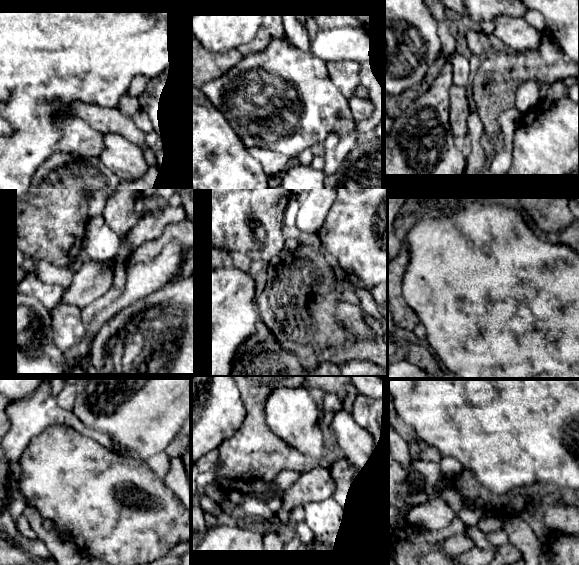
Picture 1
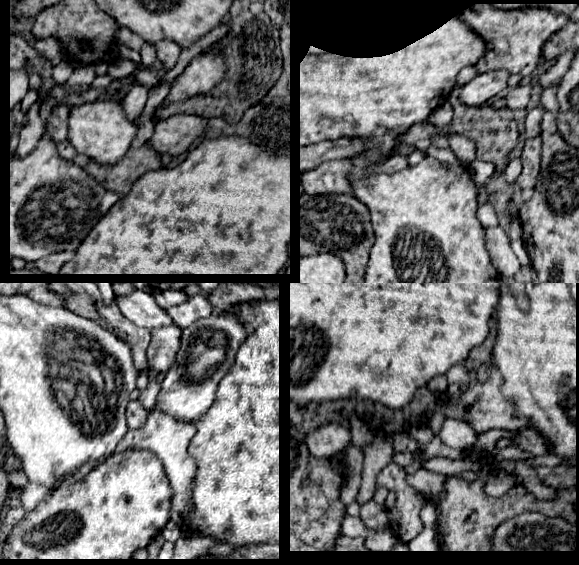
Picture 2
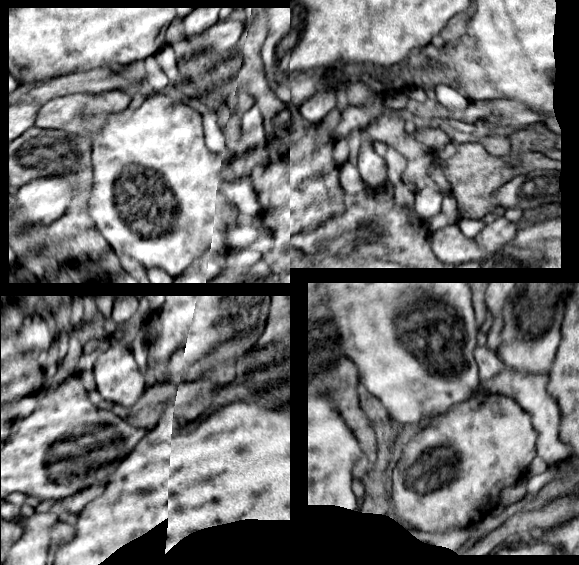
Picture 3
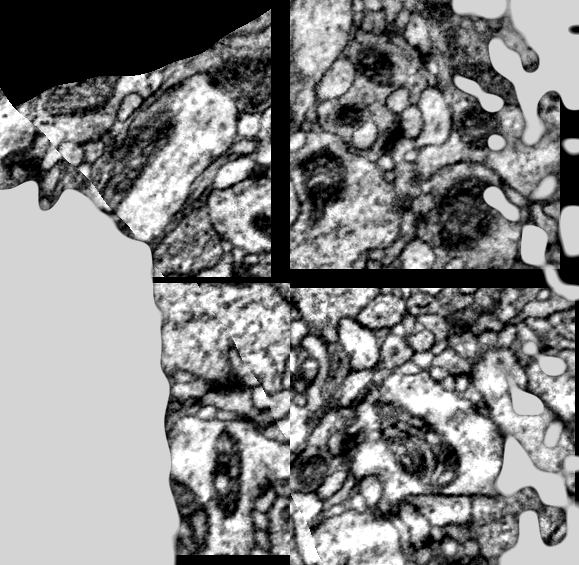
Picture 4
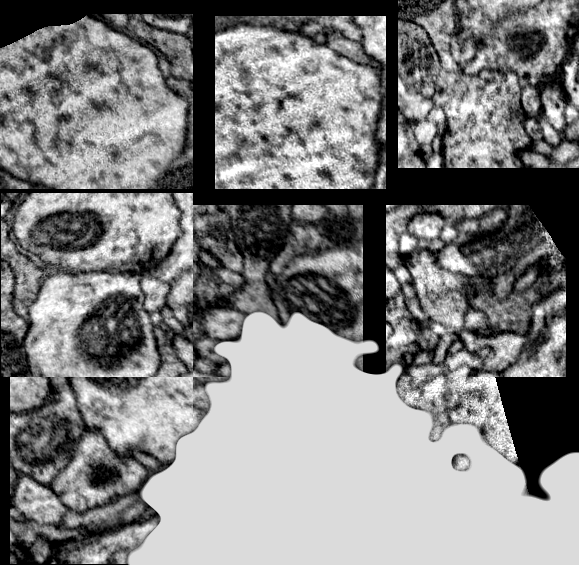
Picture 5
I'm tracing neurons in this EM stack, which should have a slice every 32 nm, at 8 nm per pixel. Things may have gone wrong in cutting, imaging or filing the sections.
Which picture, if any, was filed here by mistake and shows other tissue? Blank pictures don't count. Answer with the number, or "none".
4

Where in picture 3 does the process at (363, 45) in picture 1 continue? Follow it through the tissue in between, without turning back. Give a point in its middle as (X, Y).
(24, 407)

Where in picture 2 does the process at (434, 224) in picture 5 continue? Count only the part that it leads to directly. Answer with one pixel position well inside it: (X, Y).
(183, 314)

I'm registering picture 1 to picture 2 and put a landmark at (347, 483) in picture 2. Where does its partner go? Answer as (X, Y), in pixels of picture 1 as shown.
(551, 558)

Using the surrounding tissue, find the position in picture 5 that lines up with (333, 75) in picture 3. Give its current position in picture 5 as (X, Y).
(340, 234)

